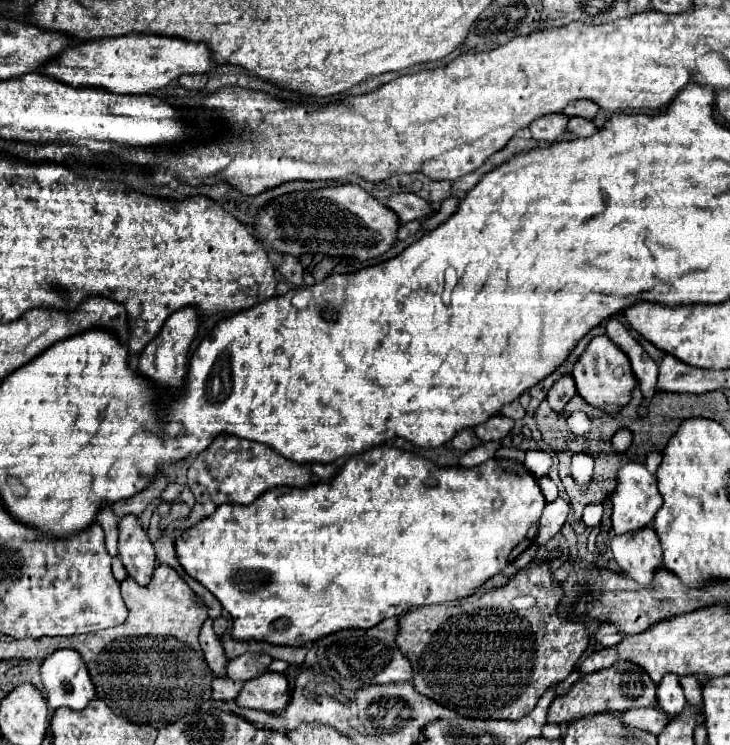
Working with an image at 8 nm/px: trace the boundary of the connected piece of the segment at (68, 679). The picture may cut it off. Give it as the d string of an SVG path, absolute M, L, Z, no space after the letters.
M57 650L47 656L41 666L41 678L51 710L63 706L83 710L95 698L95 686L89 678L85 662L75 650Z

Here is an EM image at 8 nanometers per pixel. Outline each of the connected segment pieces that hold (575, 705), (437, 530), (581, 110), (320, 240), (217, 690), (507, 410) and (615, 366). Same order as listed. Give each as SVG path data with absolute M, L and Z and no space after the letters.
M619 660L611 668L587 674L585 678L575 682L567 696L555 698L549 708L547 722L549 724L569 724L573 720L585 718L585 716L593 716L593 714L601 714L601 712L619 714L619 712L625 712L631 708L641 708L641 706L653 706L653 708L657 706L657 686L653 684L653 680L649 680L649 674L645 674L643 668L639 668L637 664Z
M373 448L361 456L351 458L331 482L319 482L307 488L289 488L279 486L261 494L253 504L221 504L217 510L203 518L199 524L187 528L175 536L175 550L183 570L201 582L231 614L233 618L233 638L239 642L261 640L269 644L287 644L287 646L305 646L323 636L329 636L337 630L357 628L367 630L377 626L381 620L391 616L401 616L413 606L425 604L443 604L471 596L481 584L499 574L507 564L515 562L527 548L535 544L539 518L545 508L545 498L539 490L539 484L531 472L521 462L491 458L475 468L439 468L431 460L409 454L397 448Z
M577 100L577 102L573 102L573 104L567 104L565 108L563 108L563 114L565 116L583 116L583 118L593 118L595 114L599 112L599 108L597 108L597 104L593 104L591 100Z
M357 184L279 196L259 212L255 222L263 244L279 254L325 254L355 260L371 260L385 254L395 244L399 226L397 214Z
M215 678L213 680L213 700L233 700L241 688L243 688L243 682Z
M515 400L515 402L511 402L511 404L505 404L503 410L501 410L501 414L503 414L503 416L509 416L509 418L513 418L513 420L521 420L527 412L525 412L525 408Z
M597 336L591 340L587 350L575 364L573 378L577 384L577 394L583 396L583 400L589 402L593 408L597 408L609 416L617 414L623 406L627 406L631 402L631 392L637 384L629 358L625 356L625 352L621 352L609 340L609 336Z

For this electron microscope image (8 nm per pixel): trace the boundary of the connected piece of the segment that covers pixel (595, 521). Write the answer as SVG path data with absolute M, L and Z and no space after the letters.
M587 504L587 508L583 510L581 520L583 520L589 528L593 528L593 526L599 526L601 516L603 516L603 506L601 506L601 504Z

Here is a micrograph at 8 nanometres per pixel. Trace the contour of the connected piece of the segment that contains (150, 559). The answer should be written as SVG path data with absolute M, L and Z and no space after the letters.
M137 516L119 520L119 556L129 578L141 586L149 584L155 570L155 550Z

